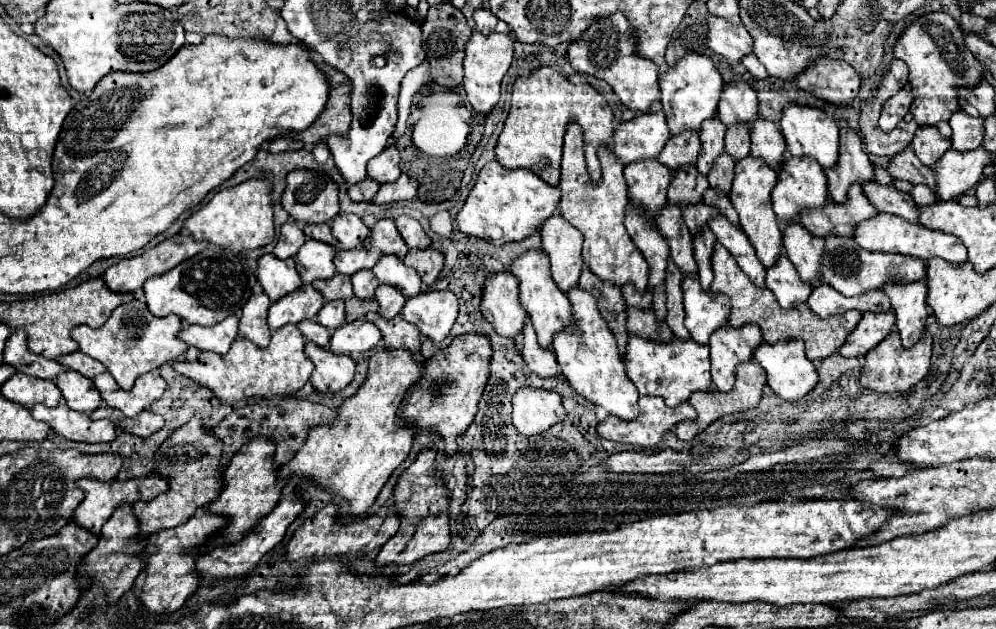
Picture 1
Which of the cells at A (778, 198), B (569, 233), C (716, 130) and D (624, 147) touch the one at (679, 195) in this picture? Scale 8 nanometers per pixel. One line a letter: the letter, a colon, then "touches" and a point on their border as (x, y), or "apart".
A: apart
B: apart
C: touches (699, 172)
D: apart

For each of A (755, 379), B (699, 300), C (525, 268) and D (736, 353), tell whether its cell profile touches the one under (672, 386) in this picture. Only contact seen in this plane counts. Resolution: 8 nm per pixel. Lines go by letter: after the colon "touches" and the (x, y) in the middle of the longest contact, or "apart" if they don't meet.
A: touches (699, 391)
B: touches (698, 342)
C: apart
D: touches (710, 366)

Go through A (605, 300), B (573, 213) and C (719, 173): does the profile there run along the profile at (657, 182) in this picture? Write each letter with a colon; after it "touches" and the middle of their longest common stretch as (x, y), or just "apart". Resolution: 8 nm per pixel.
A: apart
B: touches (626, 184)
C: apart

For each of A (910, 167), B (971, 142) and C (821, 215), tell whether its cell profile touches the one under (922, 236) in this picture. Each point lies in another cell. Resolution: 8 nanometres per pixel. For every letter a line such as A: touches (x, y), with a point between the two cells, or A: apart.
A: apart
B: apart
C: touches (861, 222)

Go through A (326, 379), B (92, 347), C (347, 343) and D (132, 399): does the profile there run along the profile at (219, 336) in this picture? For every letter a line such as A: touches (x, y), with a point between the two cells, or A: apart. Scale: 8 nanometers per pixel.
A: apart
B: touches (180, 338)
C: apart
D: apart

